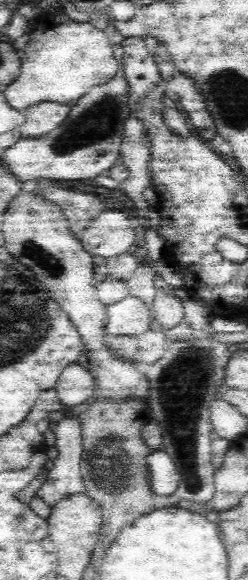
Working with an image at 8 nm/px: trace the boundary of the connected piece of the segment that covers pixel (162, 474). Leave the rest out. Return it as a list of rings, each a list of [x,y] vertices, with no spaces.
[[[163,451],[151,453],[147,457],[147,465],[149,465],[151,487],[155,491],[155,497],[157,495],[171,495],[177,491],[177,487],[181,483],[181,475],[167,453],[163,453]]]

